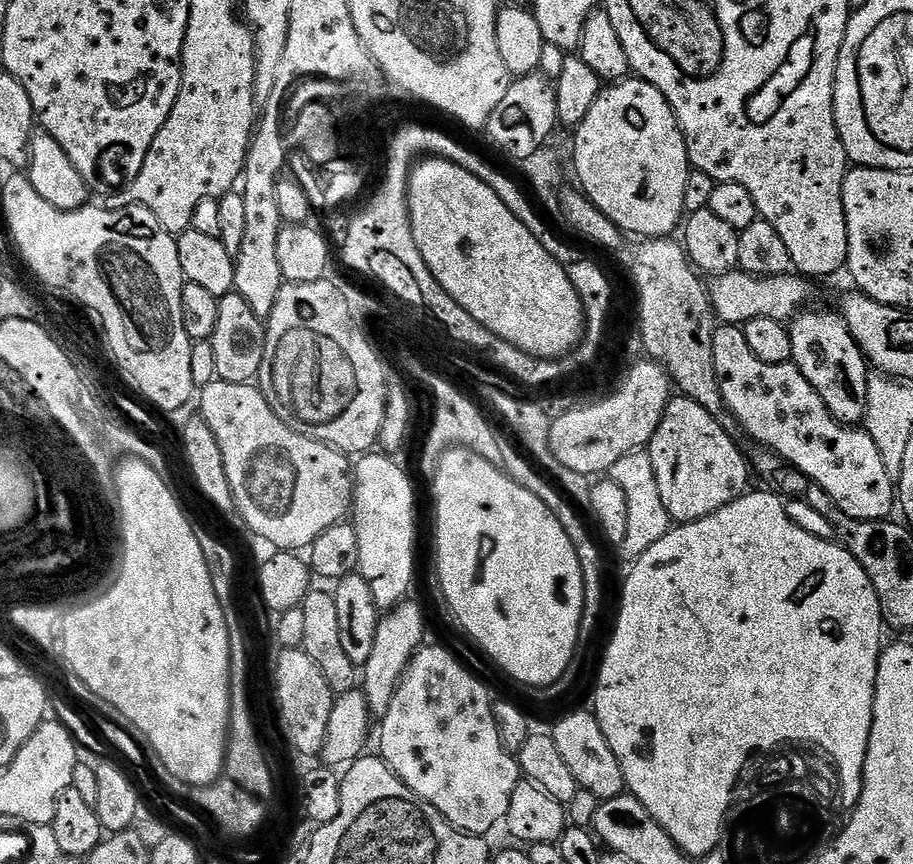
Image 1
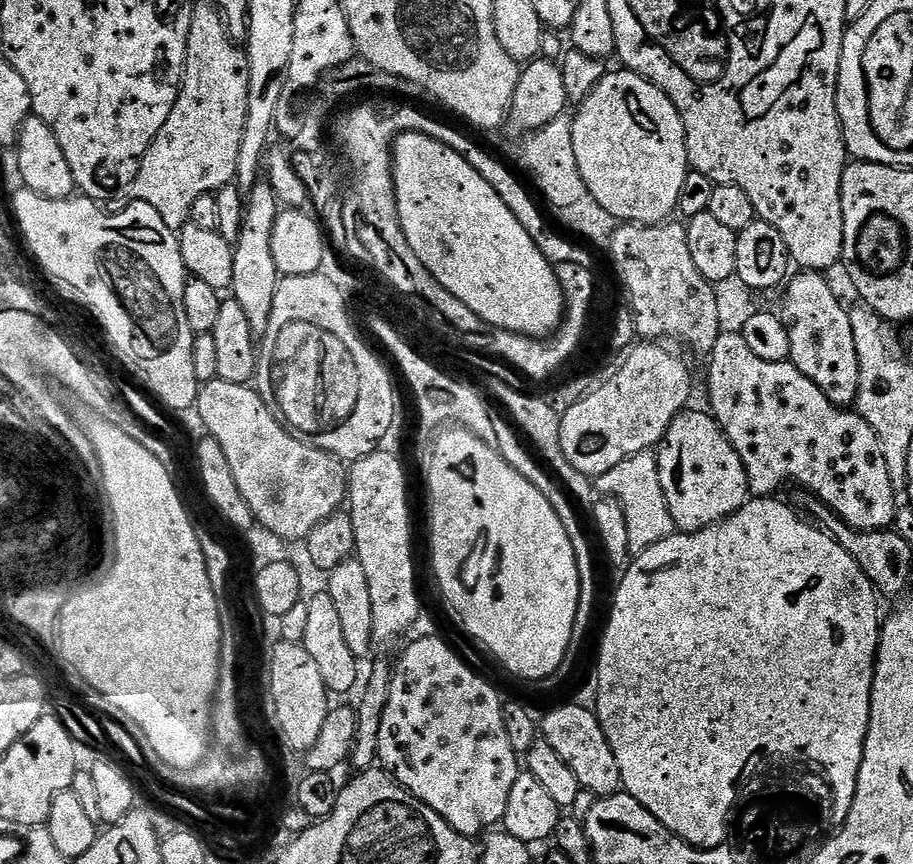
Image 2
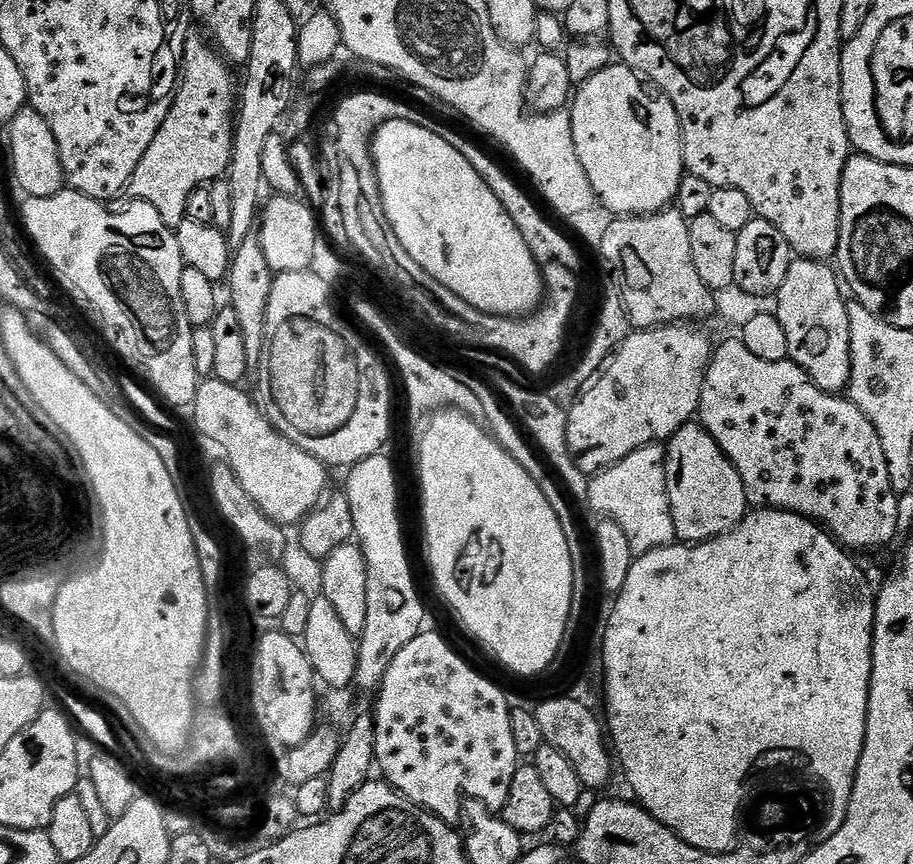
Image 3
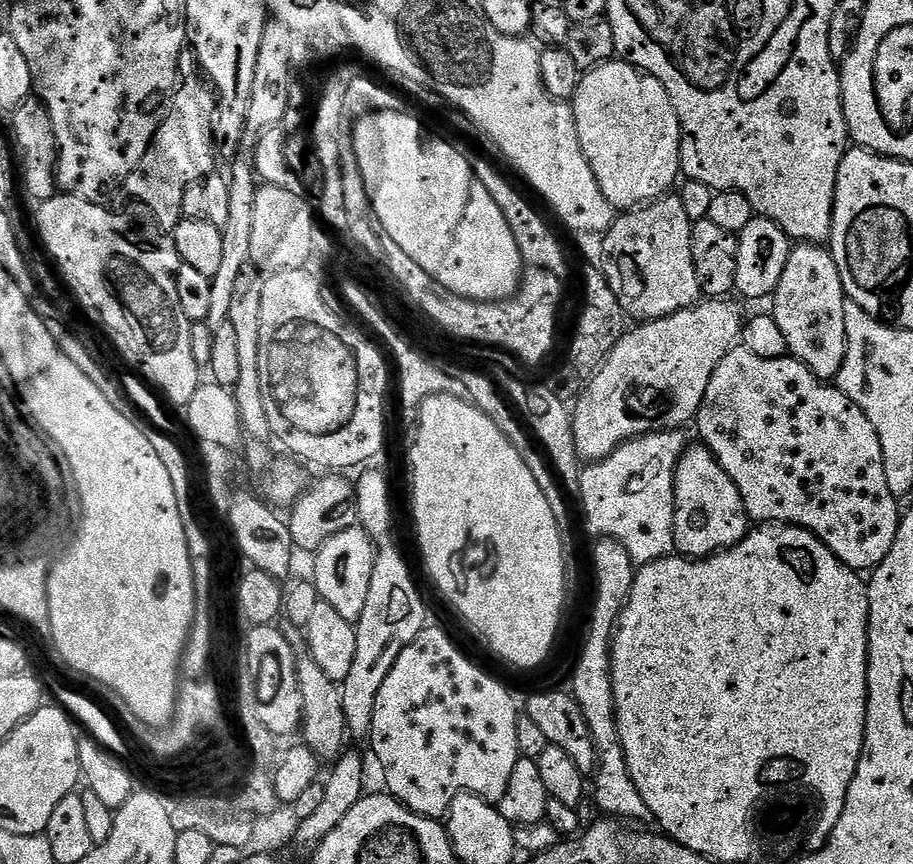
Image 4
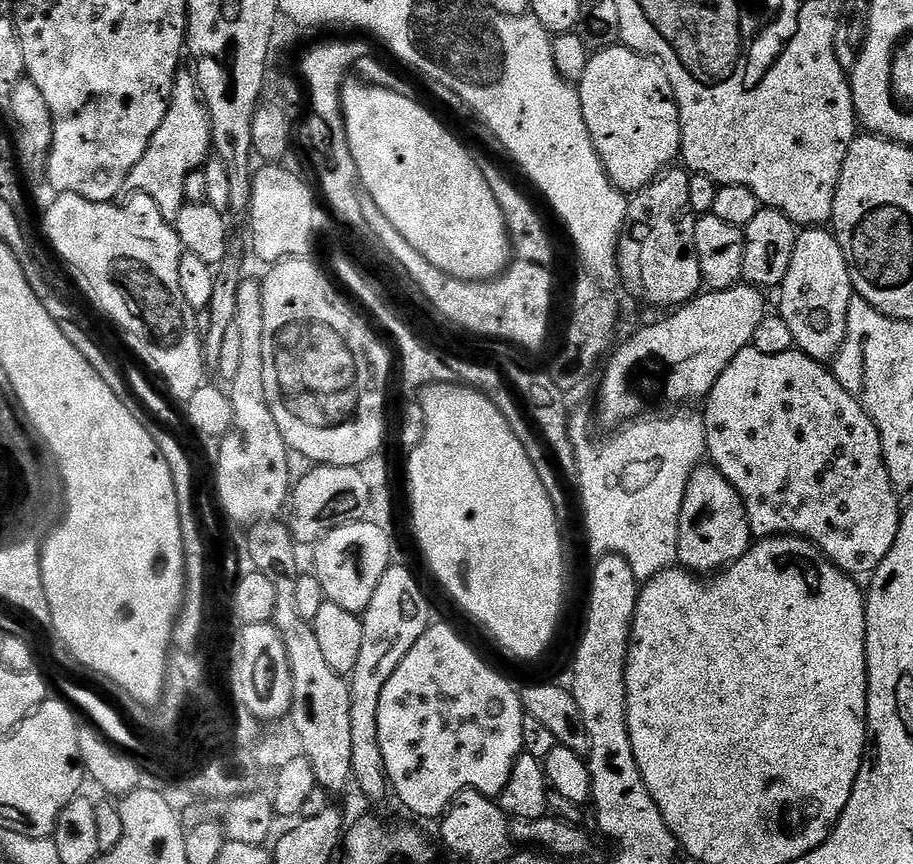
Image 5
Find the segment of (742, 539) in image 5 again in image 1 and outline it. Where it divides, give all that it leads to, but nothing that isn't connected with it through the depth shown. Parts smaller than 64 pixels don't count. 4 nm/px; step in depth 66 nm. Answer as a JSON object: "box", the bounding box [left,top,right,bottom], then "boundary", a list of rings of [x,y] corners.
{"box":[646,394,750,524],"boundary":[[[683,394],[668,401],[662,422],[658,422],[658,430],[646,451],[654,462],[662,506],[666,506],[673,522],[689,524],[706,518],[749,491],[750,465],[736,443],[698,402]]]}

